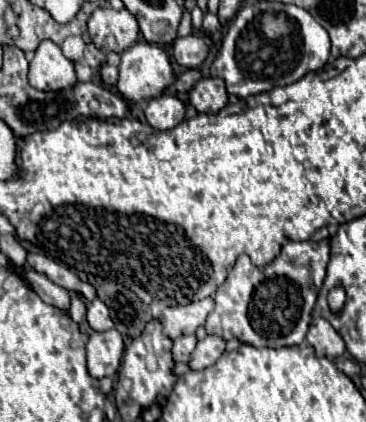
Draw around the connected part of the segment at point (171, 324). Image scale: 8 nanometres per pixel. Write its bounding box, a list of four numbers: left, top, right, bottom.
[160,298,214,340]

